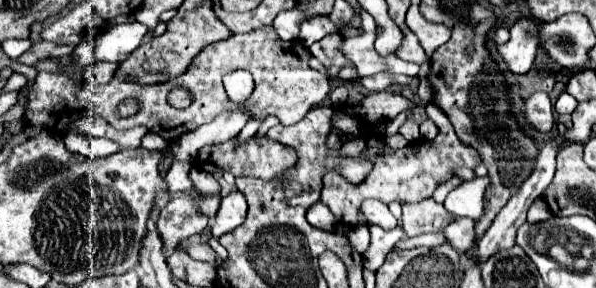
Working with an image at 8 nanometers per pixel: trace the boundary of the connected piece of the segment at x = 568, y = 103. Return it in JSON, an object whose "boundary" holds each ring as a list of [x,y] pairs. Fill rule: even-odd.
{"boundary":[[[563,93],[563,95],[557,99],[557,103],[555,103],[555,111],[557,111],[559,115],[571,115],[571,113],[575,111],[575,107],[577,107],[577,101],[575,101],[575,97],[571,97],[569,93]]]}

